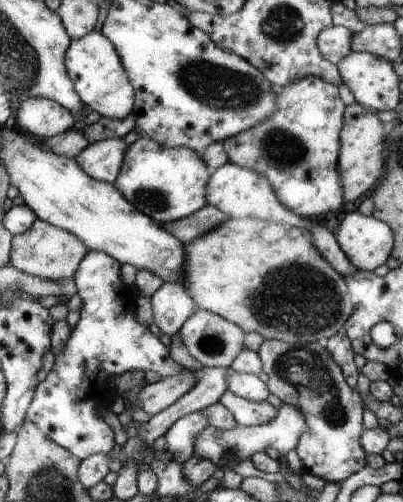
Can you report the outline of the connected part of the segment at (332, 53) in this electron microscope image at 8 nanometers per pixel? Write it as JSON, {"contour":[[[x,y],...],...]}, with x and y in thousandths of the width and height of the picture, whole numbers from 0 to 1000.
{"contour":[[[821,50],[787,74],[792,98],[821,127],[841,131],[876,96],[871,96],[876,64],[851,50]]]}

